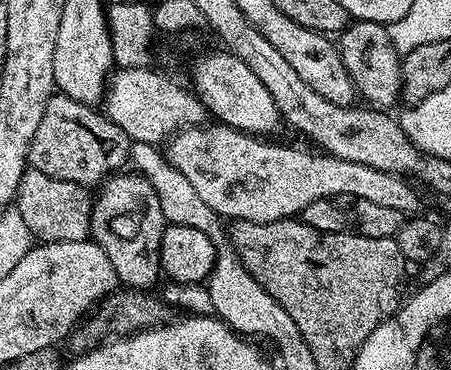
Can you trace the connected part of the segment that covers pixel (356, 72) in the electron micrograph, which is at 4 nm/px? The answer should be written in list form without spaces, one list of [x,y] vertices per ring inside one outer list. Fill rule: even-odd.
[[[353,20],[345,27],[345,31],[339,36],[339,49],[342,56],[343,66],[346,67],[347,74],[353,83],[353,87],[359,93],[360,99],[366,105],[378,110],[392,109],[393,103],[401,100],[401,61],[396,46],[391,42],[389,29],[386,25],[376,24],[370,20]]]

